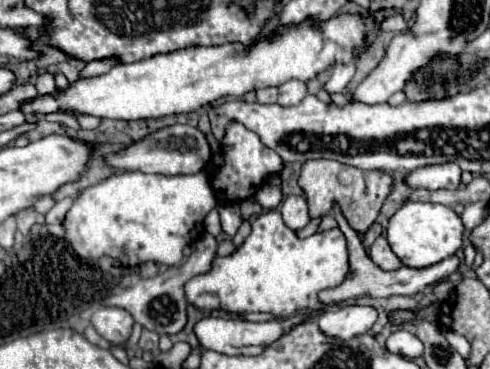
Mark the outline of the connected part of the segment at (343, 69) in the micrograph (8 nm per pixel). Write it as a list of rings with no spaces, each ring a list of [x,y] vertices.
[[[354,57],[350,63],[346,63],[346,65],[336,65],[334,67],[334,73],[332,73],[332,77],[330,77],[330,81],[324,85],[324,89],[328,91],[328,93],[342,93],[344,89],[346,89],[346,85],[350,83],[350,79],[354,77],[354,71],[356,71],[356,61],[358,61],[358,57]]]

